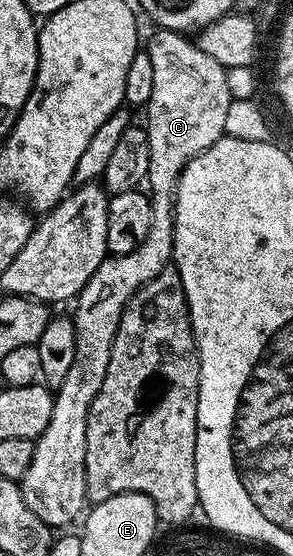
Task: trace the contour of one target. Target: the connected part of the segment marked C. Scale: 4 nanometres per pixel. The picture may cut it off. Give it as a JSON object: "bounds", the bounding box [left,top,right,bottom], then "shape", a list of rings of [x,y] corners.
{"bounds":[20,30,234,528],"shape":[[[156,30],[148,40],[146,51],[152,67],[152,89],[146,105],[150,146],[146,188],[152,198],[152,225],[146,242],[142,242],[138,250],[121,256],[109,255],[103,260],[74,301],[74,362],[65,380],[55,389],[54,413],[46,430],[34,442],[34,456],[20,481],[20,493],[26,506],[51,528],[78,520],[85,511],[88,502],[85,494],[86,422],[92,399],[102,390],[106,366],[110,366],[110,350],[124,307],[142,285],[150,283],[163,268],[169,267],[174,246],[176,183],[187,164],[224,135],[226,114],[234,99],[227,71],[185,33]]]}

